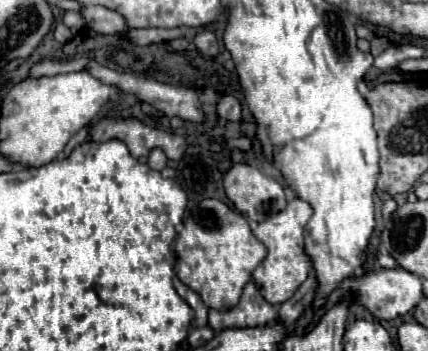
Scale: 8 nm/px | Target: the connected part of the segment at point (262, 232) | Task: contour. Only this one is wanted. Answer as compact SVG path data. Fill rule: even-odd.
M293 198L289 202L289 206L285 210L281 210L281 214L267 218L265 222L259 222L253 228L255 238L261 240L267 248L265 260L253 272L253 282L259 288L261 296L273 306L279 306L285 300L289 300L293 296L293 292L305 282L305 278L311 270L309 256L303 252L303 228L307 224L307 220L311 218L311 214L313 214L313 210L307 202Z

